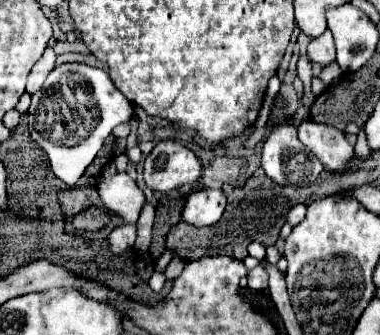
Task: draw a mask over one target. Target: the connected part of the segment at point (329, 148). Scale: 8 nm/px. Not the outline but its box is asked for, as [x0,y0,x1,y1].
[299,121,353,171]

